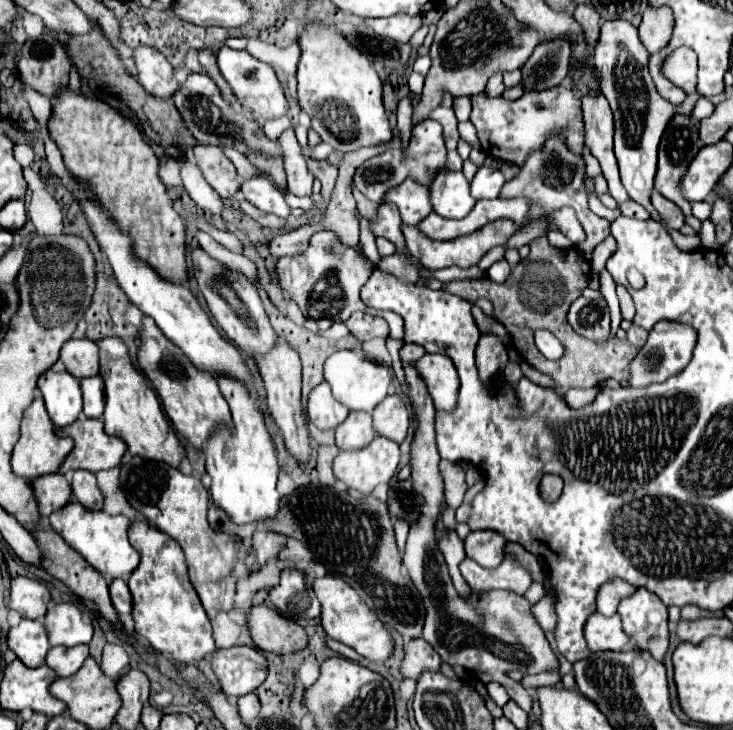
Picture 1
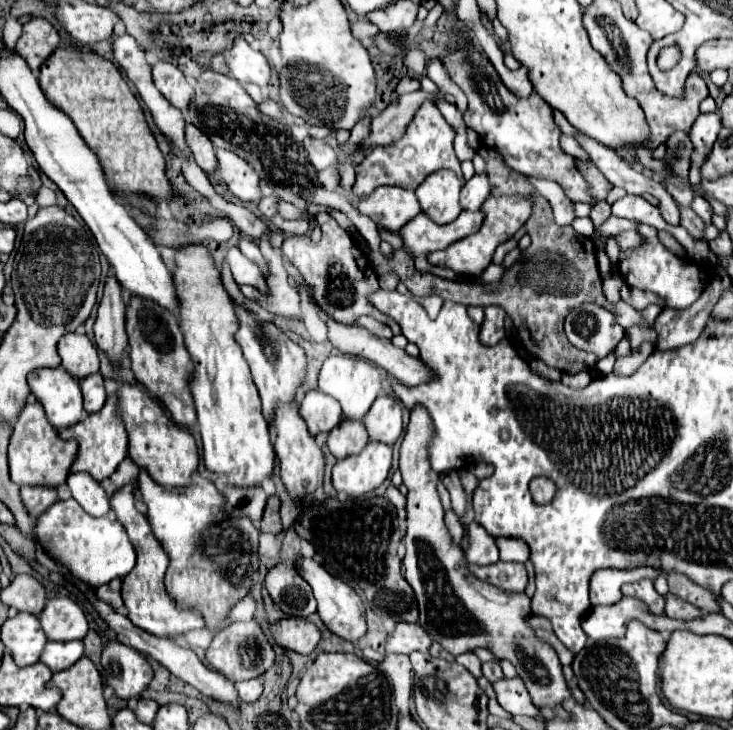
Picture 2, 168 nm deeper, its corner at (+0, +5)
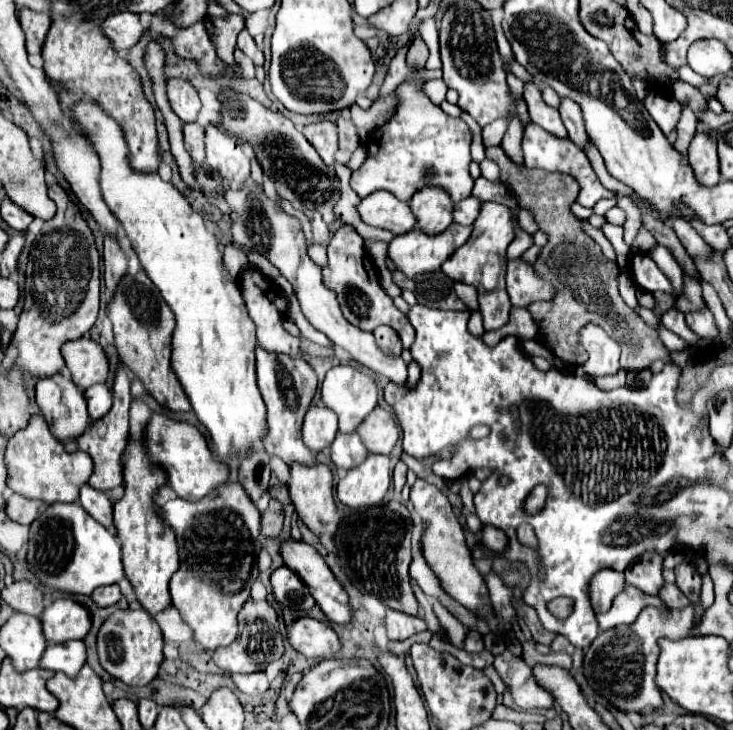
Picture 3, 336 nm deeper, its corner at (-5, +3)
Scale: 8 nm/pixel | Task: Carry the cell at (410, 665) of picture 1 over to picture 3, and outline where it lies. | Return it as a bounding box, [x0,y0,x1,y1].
[385,611,427,641]

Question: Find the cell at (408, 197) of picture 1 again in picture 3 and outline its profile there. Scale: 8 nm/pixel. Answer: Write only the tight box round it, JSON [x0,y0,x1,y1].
[359,191,417,235]

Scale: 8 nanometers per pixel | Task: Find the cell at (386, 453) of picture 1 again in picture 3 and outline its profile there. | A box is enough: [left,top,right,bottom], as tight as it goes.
[337,453,391,507]

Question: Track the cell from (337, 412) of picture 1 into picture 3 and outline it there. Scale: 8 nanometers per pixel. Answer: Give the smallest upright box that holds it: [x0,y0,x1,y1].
[303,407,337,451]

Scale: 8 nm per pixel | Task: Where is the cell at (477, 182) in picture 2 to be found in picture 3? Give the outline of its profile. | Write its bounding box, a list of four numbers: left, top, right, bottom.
[453,197,481,225]

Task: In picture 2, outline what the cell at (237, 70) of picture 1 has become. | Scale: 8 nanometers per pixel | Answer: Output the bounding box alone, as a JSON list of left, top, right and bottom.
[224,35,270,89]

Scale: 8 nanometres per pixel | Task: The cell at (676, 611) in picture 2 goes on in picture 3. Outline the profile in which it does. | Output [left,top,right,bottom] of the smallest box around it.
[659,583,689,609]

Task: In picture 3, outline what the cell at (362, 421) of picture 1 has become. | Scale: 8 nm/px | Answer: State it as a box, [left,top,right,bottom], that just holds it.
[331,433,367,469]

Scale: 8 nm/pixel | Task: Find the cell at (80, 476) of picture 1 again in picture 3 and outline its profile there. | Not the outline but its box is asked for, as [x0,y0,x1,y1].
[79,485,113,527]

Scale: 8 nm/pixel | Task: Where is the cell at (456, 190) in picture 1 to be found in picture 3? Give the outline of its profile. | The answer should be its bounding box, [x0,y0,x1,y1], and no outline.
[411,185,455,235]

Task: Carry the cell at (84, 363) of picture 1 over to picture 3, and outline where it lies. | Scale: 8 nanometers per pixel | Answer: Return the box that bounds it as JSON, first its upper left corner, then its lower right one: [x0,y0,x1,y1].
[61,337,109,389]

